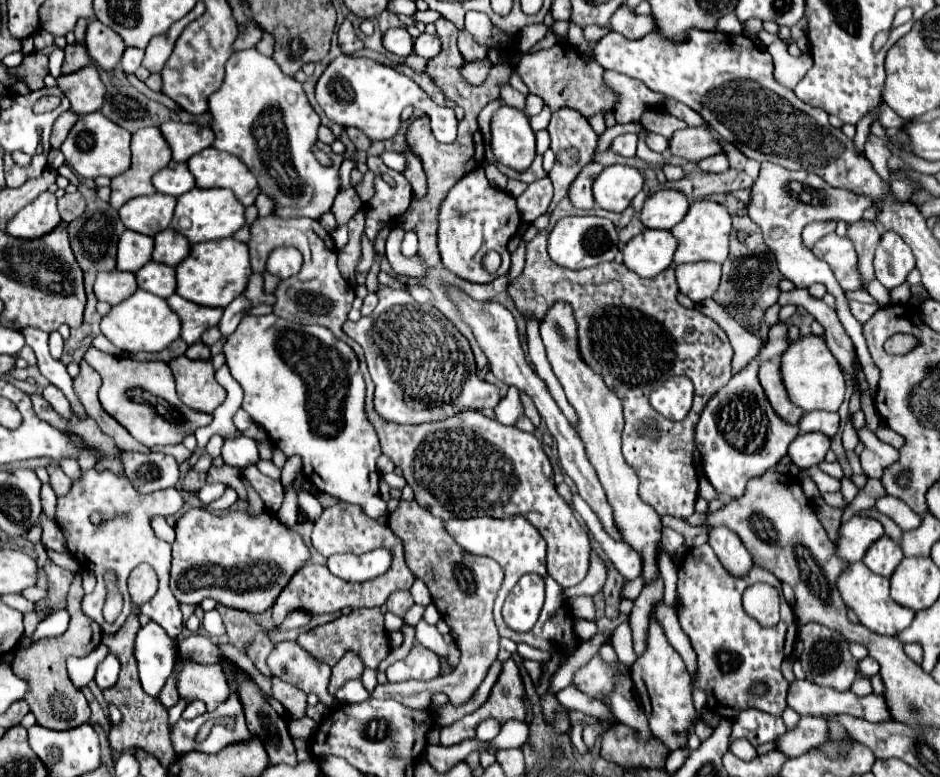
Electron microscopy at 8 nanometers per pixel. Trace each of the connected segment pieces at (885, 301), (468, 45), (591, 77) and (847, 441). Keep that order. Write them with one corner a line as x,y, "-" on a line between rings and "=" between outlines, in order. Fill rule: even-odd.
874,278
867,287
867,291
879,304
886,306
890,304
890,291
887,290
876,278
=
459,32
459,42
457,42
457,46
459,46
459,52
461,52
461,56
465,58
465,62
471,62
471,60
475,60
475,58
487,56
487,50
485,50
483,46
479,46
479,44
471,38
469,32
=
557,44
549,50
539,50
539,52
527,52
521,56
521,60
515,66
517,74
525,80
529,86
531,94
537,96
551,96
543,98
551,110
557,110
559,106
571,106
589,118
595,112
605,112
613,110
613,104
617,100
615,92
603,86
603,68
597,62
585,62
581,54
569,46
569,44
-
543,74
553,74
553,76
543,76
-
557,74
557,76
555,76
=
849,414
849,420
843,428
843,446
845,446
845,450
853,450
857,446
857,442
859,442
859,438
855,434
855,428
853,428
853,416

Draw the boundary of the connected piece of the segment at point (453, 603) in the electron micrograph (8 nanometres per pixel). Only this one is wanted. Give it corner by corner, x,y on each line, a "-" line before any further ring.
401,500
399,508
389,516
389,528
403,540
405,560
411,572
429,586
429,592
433,596
433,602
441,618
447,622
449,630
455,636
457,648
461,650
461,658
457,668
447,676
439,676
429,682
407,680
399,684
391,684
391,682
383,686
377,684
371,696
403,702
403,706
411,710
425,710
429,694
435,692
445,692
451,704
463,704
471,694
475,693
484,680
489,666
497,658
499,634
493,620
493,602
505,576
503,568
487,556
477,556
459,548
455,540
445,532
443,520
433,516
427,508
419,506
417,502

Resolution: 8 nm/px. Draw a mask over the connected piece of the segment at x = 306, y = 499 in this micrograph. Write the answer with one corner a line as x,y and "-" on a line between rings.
303,492
299,496
299,508
305,512
305,516
311,520
311,522
317,522
317,518
323,514
323,506
319,504
319,500
309,494
309,492

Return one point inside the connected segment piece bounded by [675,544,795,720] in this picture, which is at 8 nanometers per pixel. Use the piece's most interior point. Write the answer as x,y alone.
733,650

